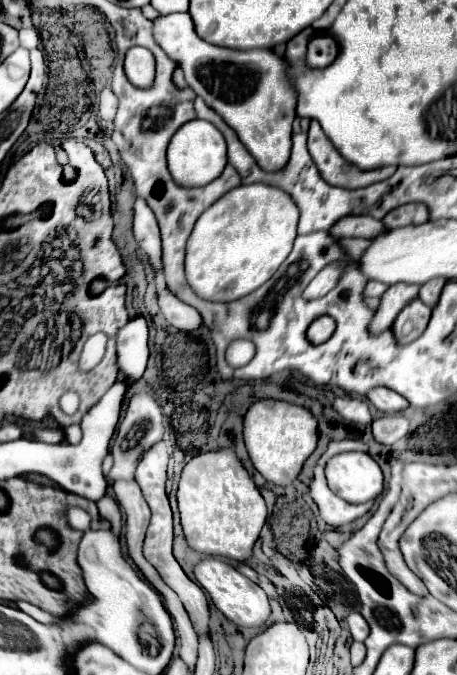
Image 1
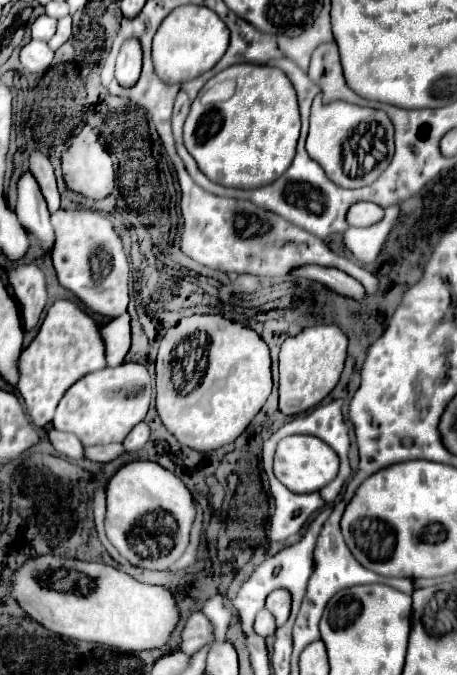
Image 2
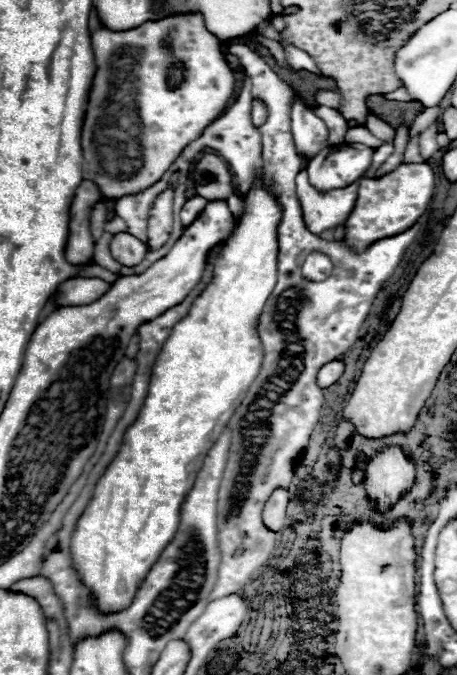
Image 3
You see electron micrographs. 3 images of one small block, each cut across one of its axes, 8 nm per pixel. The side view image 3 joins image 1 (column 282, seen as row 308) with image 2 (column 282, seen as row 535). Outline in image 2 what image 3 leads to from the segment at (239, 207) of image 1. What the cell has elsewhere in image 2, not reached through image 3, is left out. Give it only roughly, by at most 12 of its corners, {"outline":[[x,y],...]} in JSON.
{"outline":[[282,70],[210,78],[184,144],[242,190],[294,160],[300,112]]}

